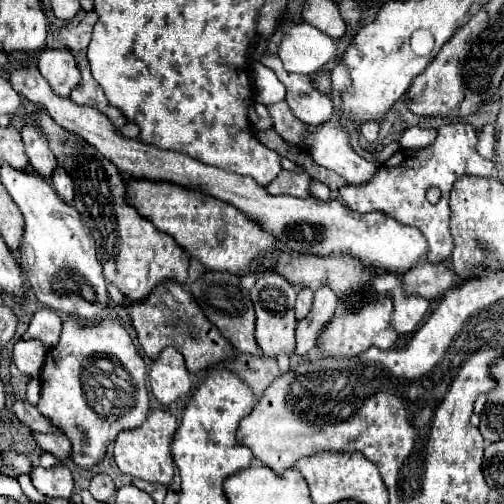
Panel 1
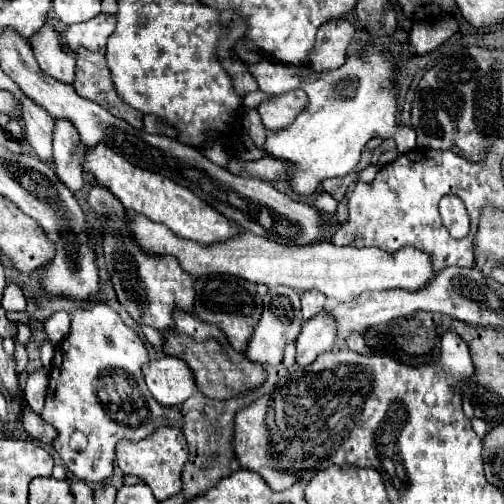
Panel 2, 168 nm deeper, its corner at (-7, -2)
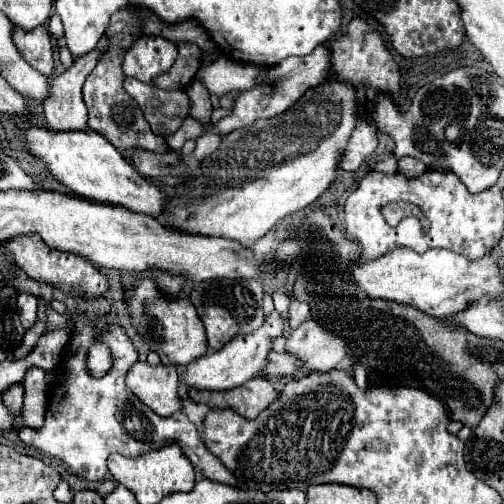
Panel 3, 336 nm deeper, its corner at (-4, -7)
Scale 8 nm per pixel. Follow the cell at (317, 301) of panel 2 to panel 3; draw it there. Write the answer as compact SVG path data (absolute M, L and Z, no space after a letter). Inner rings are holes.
M291 301L289 305L289 323L291 323L291 329L297 329L305 319L309 319L309 307L301 301Z

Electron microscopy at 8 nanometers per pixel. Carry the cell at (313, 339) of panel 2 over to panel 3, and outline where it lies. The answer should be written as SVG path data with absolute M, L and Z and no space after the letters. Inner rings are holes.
M269 353L267 365L259 373L261 377L279 377L279 375L295 375L297 373L297 361L289 355L273 355Z

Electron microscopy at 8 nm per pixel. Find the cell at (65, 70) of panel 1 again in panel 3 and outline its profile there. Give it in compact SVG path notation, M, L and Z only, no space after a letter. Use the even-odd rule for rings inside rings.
M13 27L13 43L23 59L43 75L53 73L53 45L51 35L45 27L37 27L33 31L25 31L21 27Z

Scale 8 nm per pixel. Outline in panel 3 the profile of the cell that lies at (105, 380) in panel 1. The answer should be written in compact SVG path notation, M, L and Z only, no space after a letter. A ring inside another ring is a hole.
M75 315L75 333L69 343L67 355L61 363L63 369L57 373L53 391L49 395L45 425L41 431L33 431L27 427L21 429L19 439L25 445L31 445L47 455L59 457L63 463L71 467L71 471L77 477L85 481L103 481L107 473L105 461L111 453L139 457L149 451L157 451L165 445L177 443L185 457L193 463L193 467L203 473L203 477L225 485L237 485L237 479L199 441L201 437L197 427L187 419L183 411L177 411L169 417L159 417L139 399L133 399L129 391L125 391L125 375L129 367L137 363L137 351L125 335L125 331L119 325L111 325L109 331L101 335L101 339L105 339L105 343L109 343L109 349L113 351L113 367L105 377L95 379L87 373L85 367L87 349L95 341L95 327L85 319L85 315Z

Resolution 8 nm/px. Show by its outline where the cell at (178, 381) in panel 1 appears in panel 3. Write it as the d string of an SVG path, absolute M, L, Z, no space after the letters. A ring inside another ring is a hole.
M137 361L125 379L125 387L141 403L161 417L173 415L183 409L183 403L177 399L179 375L175 367L169 365L149 365Z

